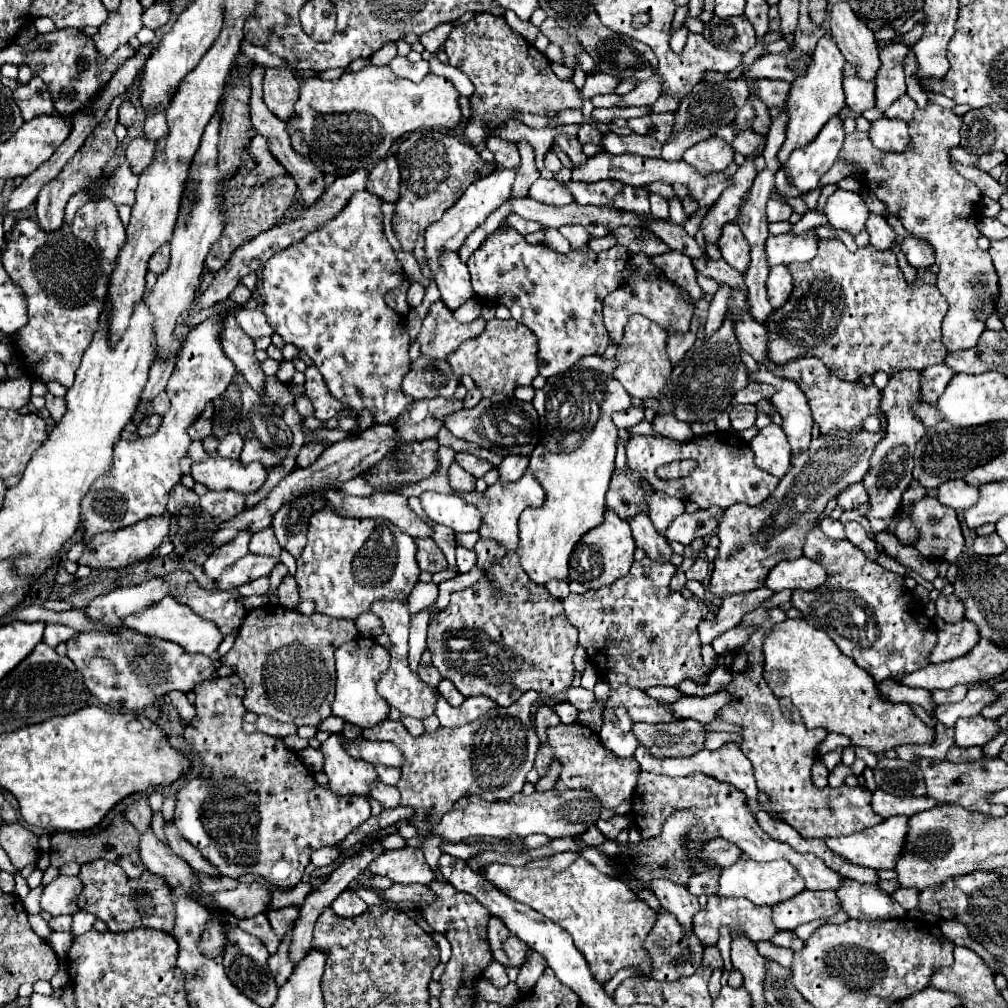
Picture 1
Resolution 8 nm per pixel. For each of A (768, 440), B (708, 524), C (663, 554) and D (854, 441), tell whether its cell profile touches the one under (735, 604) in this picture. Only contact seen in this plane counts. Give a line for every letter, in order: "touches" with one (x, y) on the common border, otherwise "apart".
A: apart
B: apart
C: apart
D: touches (742, 592)

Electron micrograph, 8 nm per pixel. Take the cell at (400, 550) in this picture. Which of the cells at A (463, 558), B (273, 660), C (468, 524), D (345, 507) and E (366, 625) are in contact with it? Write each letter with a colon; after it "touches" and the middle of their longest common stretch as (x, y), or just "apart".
A: apart
B: touches (335, 617)
C: apart
D: touches (372, 517)
E: touches (362, 613)

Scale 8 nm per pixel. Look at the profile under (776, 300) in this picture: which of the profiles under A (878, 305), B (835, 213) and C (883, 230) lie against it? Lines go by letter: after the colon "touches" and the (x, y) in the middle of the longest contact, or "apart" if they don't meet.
A: touches (791, 290)
B: apart
C: apart

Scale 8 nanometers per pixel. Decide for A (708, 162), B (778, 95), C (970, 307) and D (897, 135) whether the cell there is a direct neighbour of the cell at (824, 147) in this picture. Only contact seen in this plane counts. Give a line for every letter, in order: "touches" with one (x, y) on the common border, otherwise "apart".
A: apart
B: apart
C: touches (842, 145)
D: apart

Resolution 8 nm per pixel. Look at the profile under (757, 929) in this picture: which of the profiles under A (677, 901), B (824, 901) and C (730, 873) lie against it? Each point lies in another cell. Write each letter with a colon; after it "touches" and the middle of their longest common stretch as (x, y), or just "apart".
A: touches (692, 917)
B: touches (770, 920)
C: touches (746, 898)

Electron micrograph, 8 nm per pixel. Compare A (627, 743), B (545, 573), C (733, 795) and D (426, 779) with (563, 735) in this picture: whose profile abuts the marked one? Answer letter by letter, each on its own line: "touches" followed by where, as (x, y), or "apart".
A: touches (611, 750)
B: apart
C: touches (634, 791)
D: touches (535, 756)

